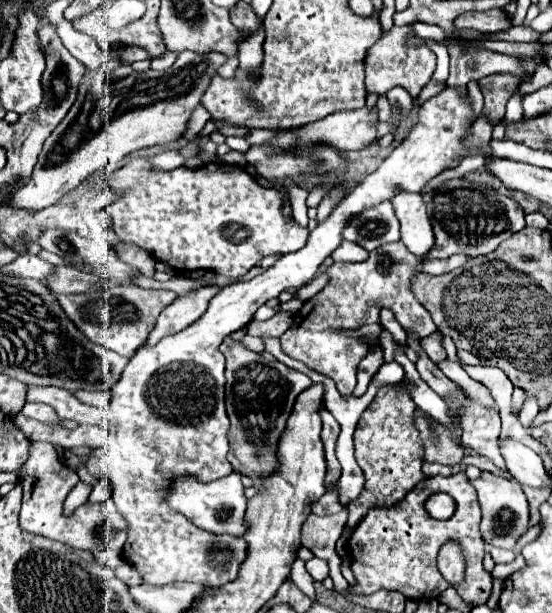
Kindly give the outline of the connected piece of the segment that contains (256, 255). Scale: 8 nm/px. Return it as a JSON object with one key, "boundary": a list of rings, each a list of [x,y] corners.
{"boundary":[[[133,158],[115,174],[107,176],[107,186],[115,192],[123,192],[121,198],[107,206],[113,218],[113,230],[121,242],[129,242],[161,260],[177,272],[211,270],[229,280],[245,276],[263,256],[287,254],[303,248],[309,230],[295,222],[285,222],[281,214],[281,200],[275,188],[261,188],[253,176],[239,166],[229,164],[205,164],[199,168],[179,166],[169,172],[153,170],[149,158]]]}

